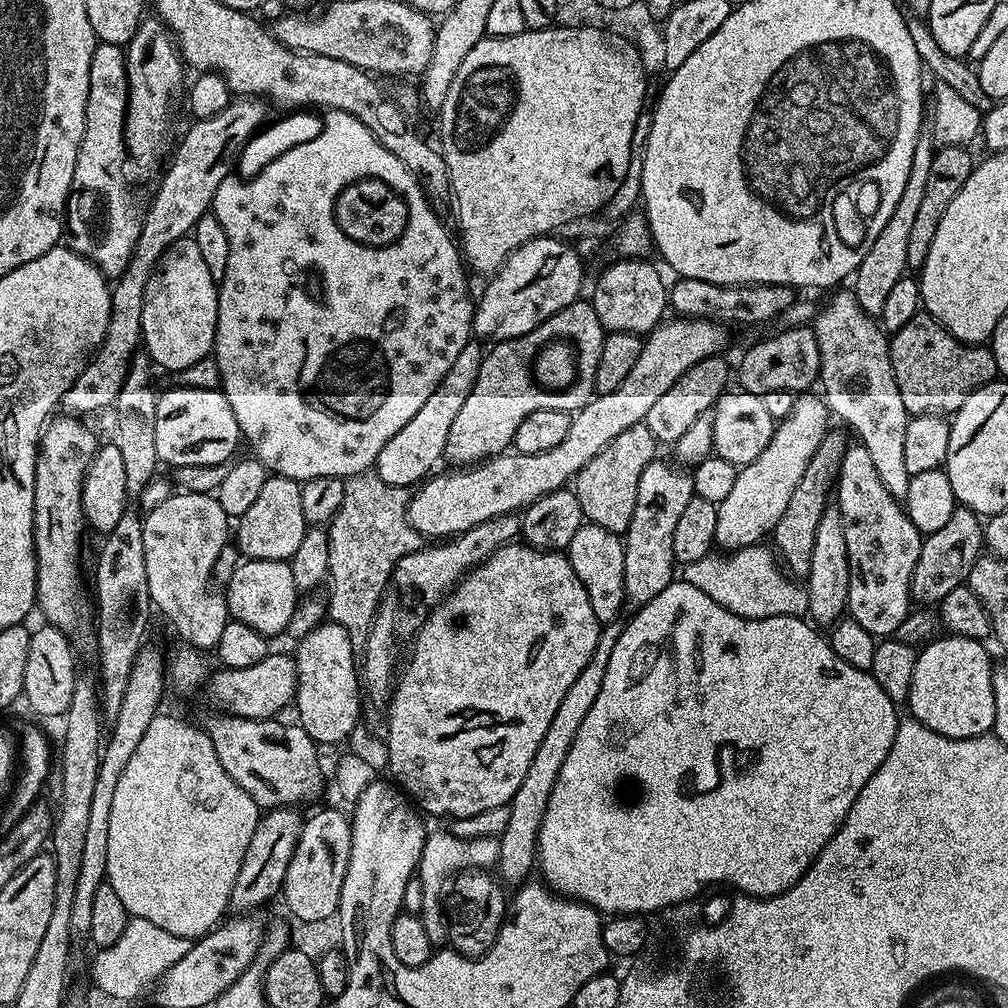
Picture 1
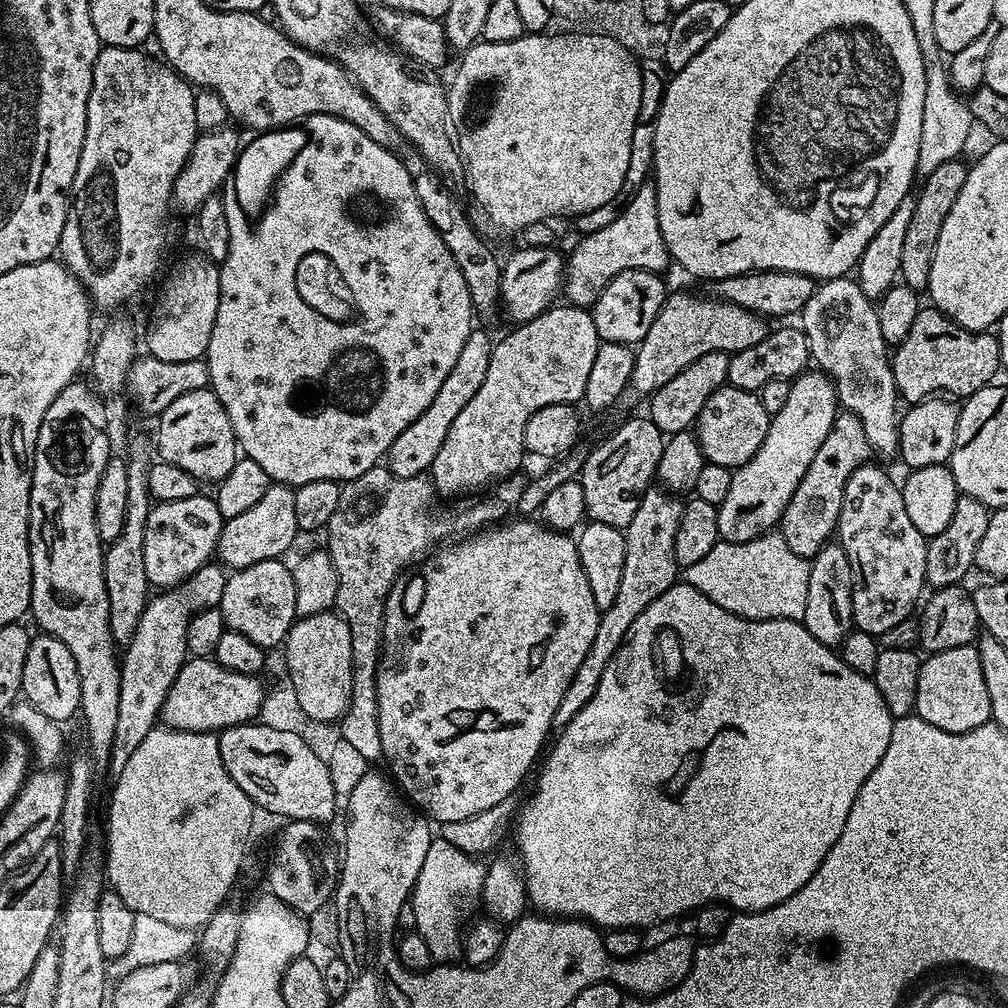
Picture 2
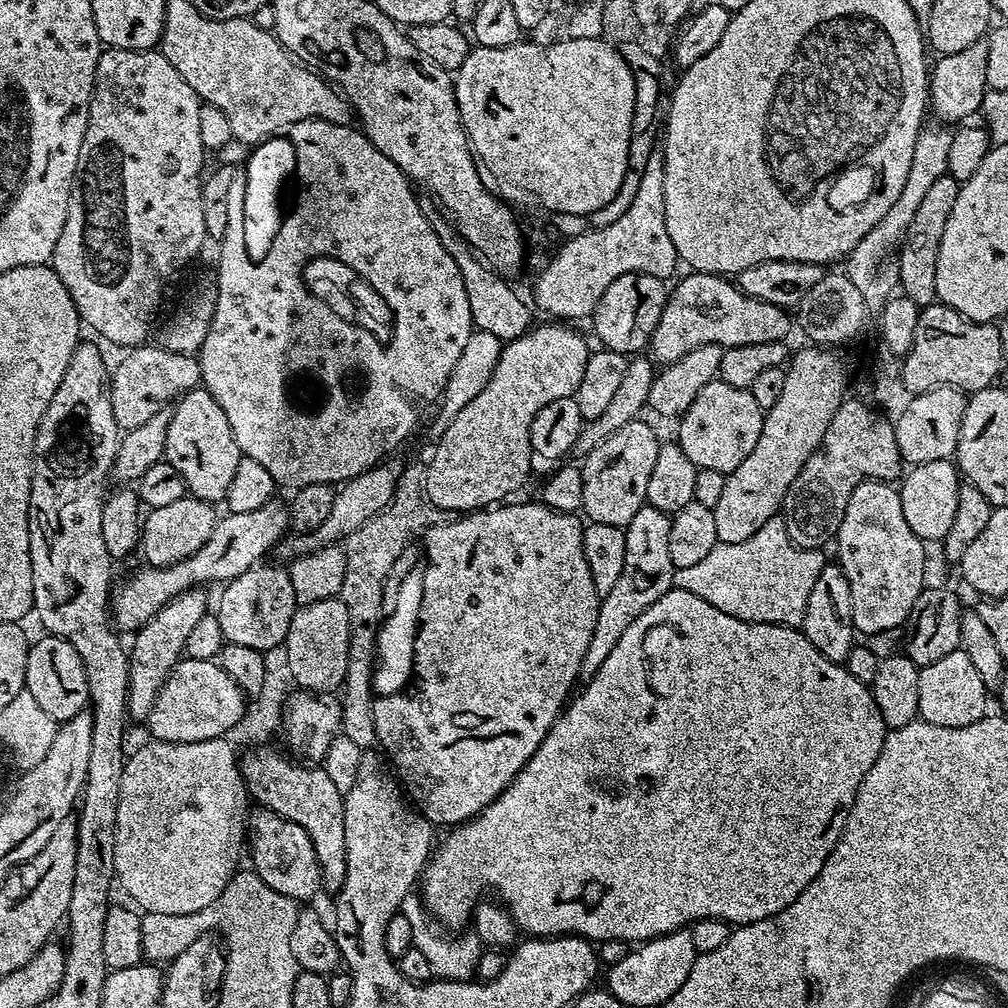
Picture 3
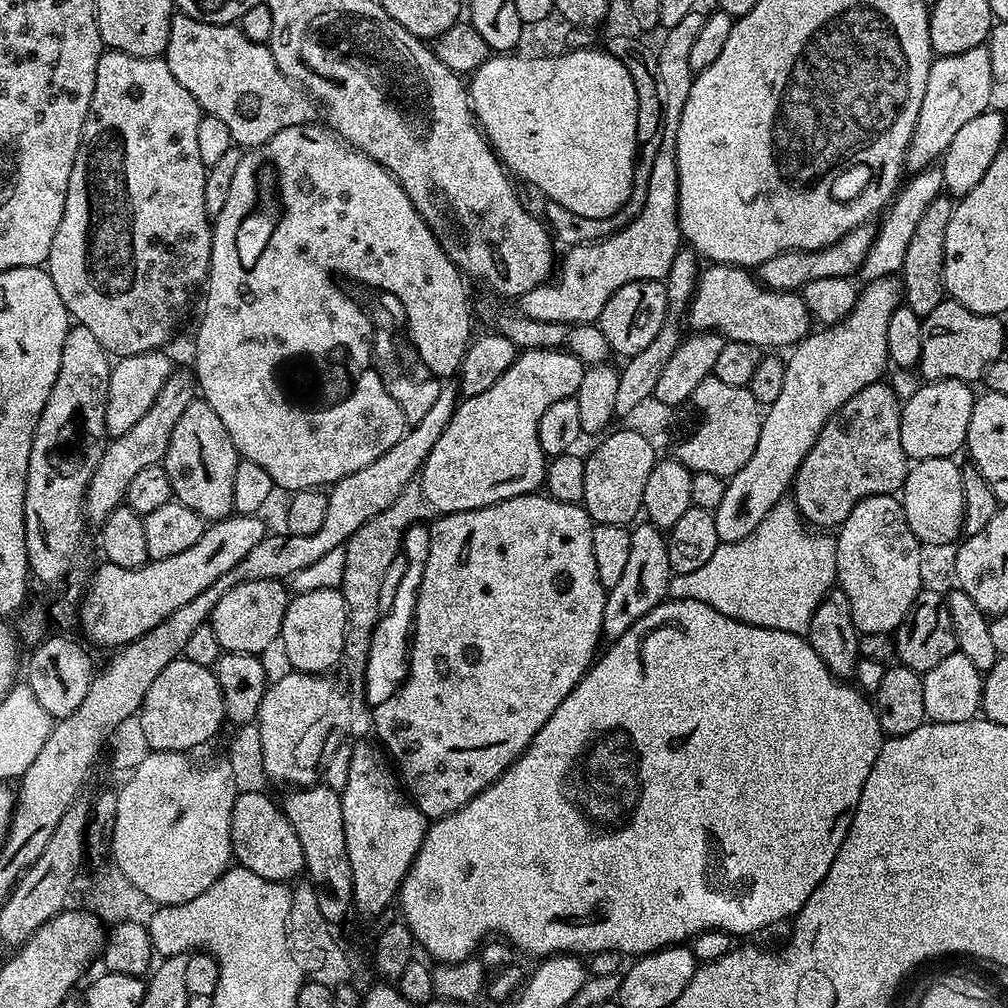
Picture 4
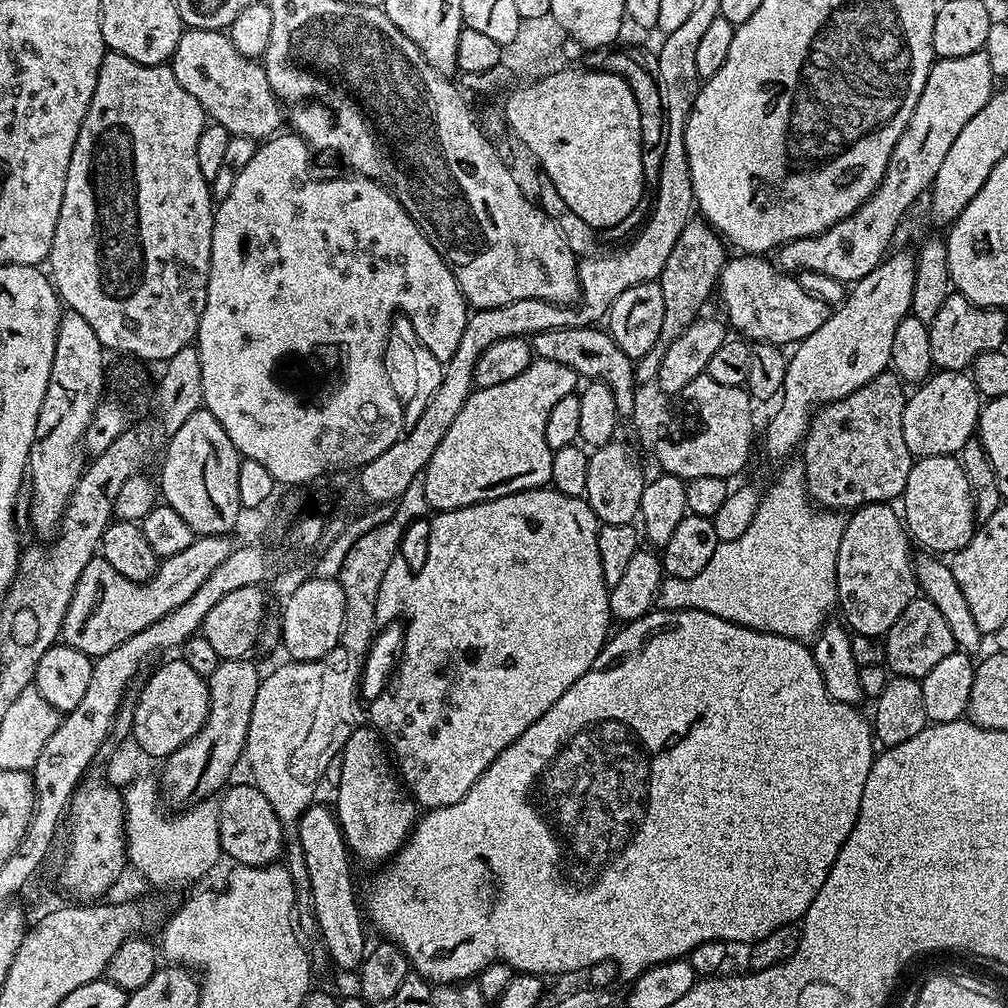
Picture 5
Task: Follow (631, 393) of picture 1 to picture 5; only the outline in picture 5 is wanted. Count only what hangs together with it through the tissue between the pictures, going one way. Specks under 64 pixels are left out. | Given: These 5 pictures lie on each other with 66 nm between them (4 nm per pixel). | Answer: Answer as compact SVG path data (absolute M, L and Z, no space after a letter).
M736 254L736 257L725 259L724 268L720 271L718 281L718 300L724 303L723 315L727 323L733 329L737 328L741 337L752 342L767 342L781 346L795 346L801 340L810 338L822 322L830 314L830 304L820 300L812 293L807 293L799 284L795 275L781 270L775 263L768 261L769 257L764 254Z

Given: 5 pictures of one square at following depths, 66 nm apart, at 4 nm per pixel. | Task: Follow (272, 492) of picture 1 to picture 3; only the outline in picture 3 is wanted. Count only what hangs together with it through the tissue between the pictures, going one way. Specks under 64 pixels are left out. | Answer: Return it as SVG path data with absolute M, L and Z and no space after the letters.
M273 498L270 502L266 502L266 506L262 506L258 510L250 510L246 514L228 512L221 515L216 521L214 530L210 530L210 538L206 538L206 542L197 552L190 554L190 558L186 558L182 562L174 562L165 568L144 566L141 572L132 572L125 580L117 579L110 592L111 623L121 633L135 633L146 622L150 622L150 618L154 618L154 614L158 614L158 610L162 610L162 606L166 606L166 602L178 598L178 594L191 588L208 586L208 583L219 585L221 582L238 578L238 574L246 574L246 570L256 567L267 557L264 556L267 552L269 555L275 549L276 544L288 531L288 510L285 501L283 499L280 501L280 498Z

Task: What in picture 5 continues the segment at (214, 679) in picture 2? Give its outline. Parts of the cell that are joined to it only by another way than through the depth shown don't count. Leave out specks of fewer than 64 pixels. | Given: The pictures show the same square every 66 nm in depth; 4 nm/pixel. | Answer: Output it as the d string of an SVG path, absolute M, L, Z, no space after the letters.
M173 658L169 664L162 665L138 693L132 736L153 758L166 758L174 754L174 750L197 736L208 721L208 707L212 700L208 696L207 679L194 674L194 670L190 670L182 659Z

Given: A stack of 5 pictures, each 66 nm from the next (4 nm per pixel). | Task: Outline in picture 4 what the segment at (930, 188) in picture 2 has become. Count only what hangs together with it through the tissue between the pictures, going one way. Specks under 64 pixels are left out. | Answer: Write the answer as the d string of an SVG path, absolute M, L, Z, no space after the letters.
M941 194L930 203L930 208L920 219L911 235L910 246L902 269L902 300L914 314L924 317L946 298L944 291L944 247L946 246L946 226L950 226L954 200L951 195Z

